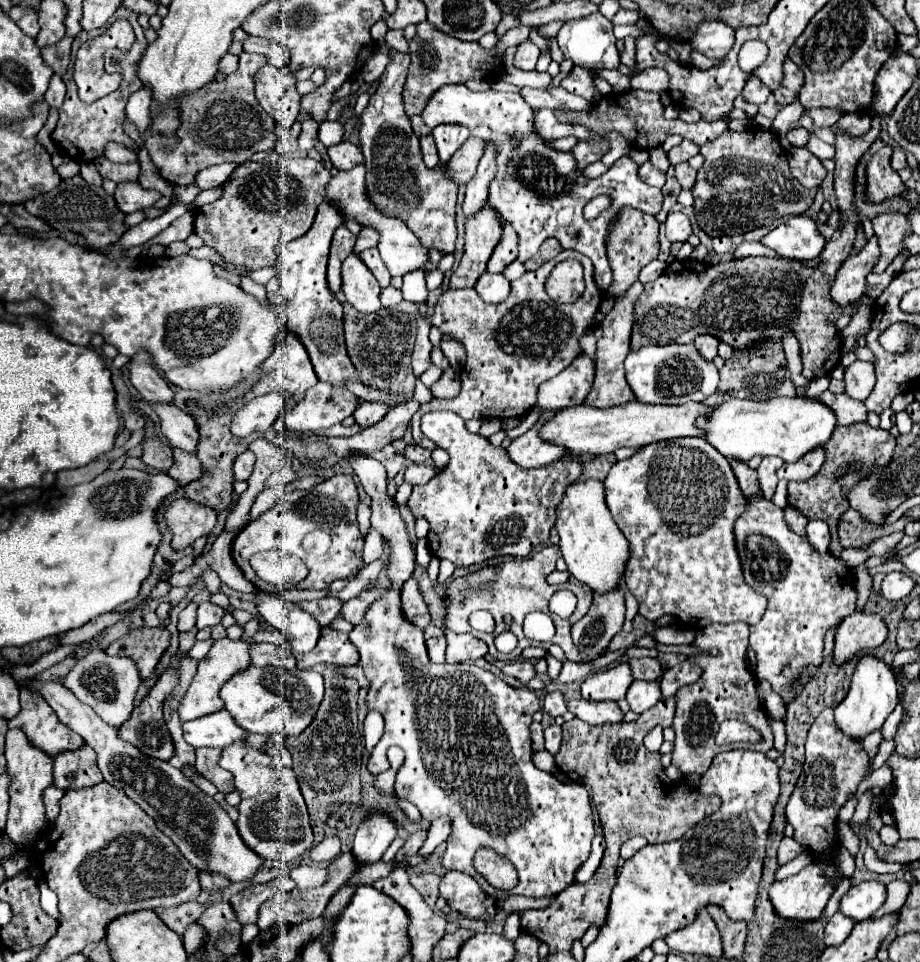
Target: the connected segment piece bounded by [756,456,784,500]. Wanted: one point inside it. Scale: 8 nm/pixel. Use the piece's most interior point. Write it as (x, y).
(766, 471)

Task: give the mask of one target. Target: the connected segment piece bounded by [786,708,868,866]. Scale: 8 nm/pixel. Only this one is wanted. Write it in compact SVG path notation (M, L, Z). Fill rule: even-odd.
M826 708L808 730L806 760L802 766L802 774L786 804L786 820L794 828L794 840L798 844L804 844L812 858L818 860L822 866L834 862L838 854L840 848L840 838L836 834L838 810L864 780L866 766L868 756L862 744L840 734L840 730L834 724L834 710Z

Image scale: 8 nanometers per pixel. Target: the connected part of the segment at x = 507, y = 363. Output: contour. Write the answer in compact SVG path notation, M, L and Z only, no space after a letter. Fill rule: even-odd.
M562 250L556 258L544 262L538 270L526 272L522 278L512 282L510 296L500 304L486 304L480 300L474 288L466 290L448 290L444 292L432 312L432 326L436 326L442 336L450 336L458 340L466 348L466 364L462 366L460 380L462 388L456 398L440 400L432 398L430 402L422 404L420 410L412 416L412 436L418 446L428 450L436 450L424 434L420 434L420 418L430 410L450 410L462 416L464 420L470 418L520 418L532 410L536 404L538 386L556 374L560 374L570 362L582 354L578 346L578 338L588 332L598 308L602 302L602 292L594 282L594 268L588 256ZM578 258L584 266L586 276L586 290L584 294L572 304L556 304L548 298L544 290L544 282L552 268L566 260Z

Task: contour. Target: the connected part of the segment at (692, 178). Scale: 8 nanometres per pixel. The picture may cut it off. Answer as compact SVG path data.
M686 162L674 166L674 176L682 184L684 190L690 190L694 186L694 182L696 182L696 170L690 168Z

